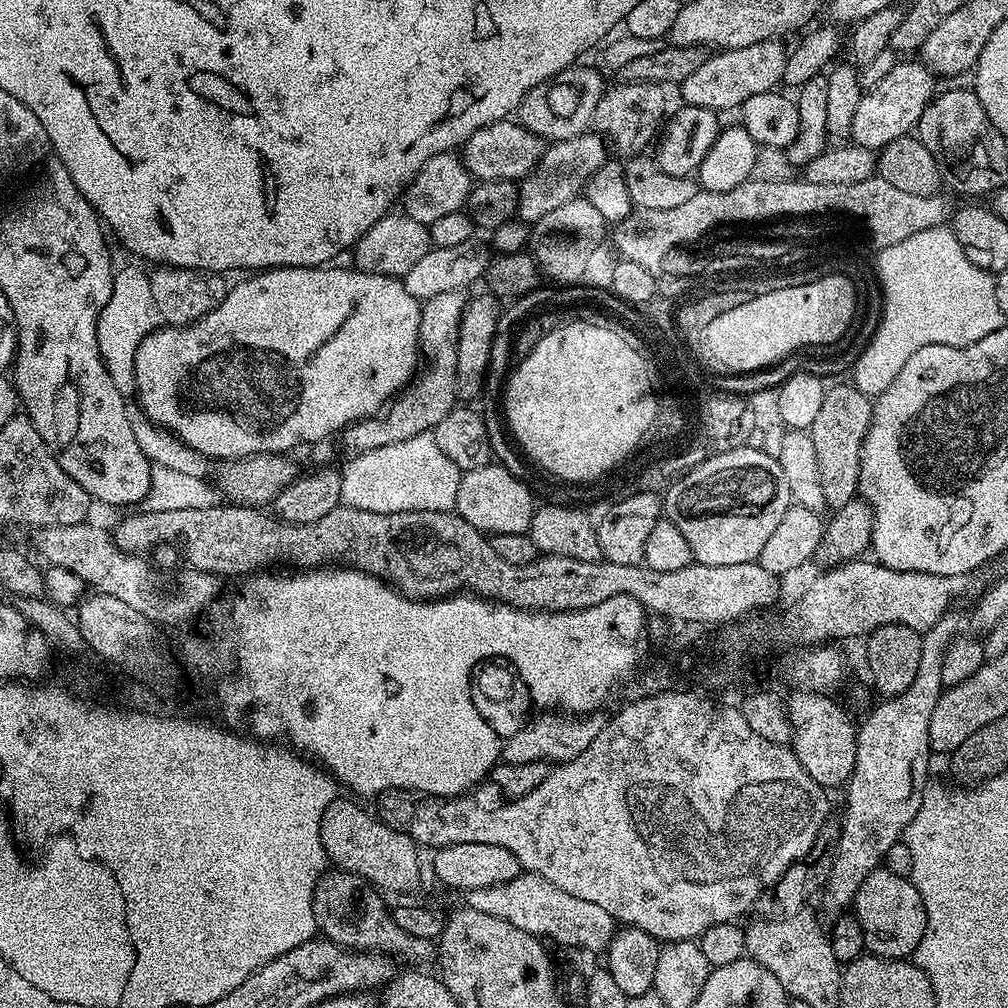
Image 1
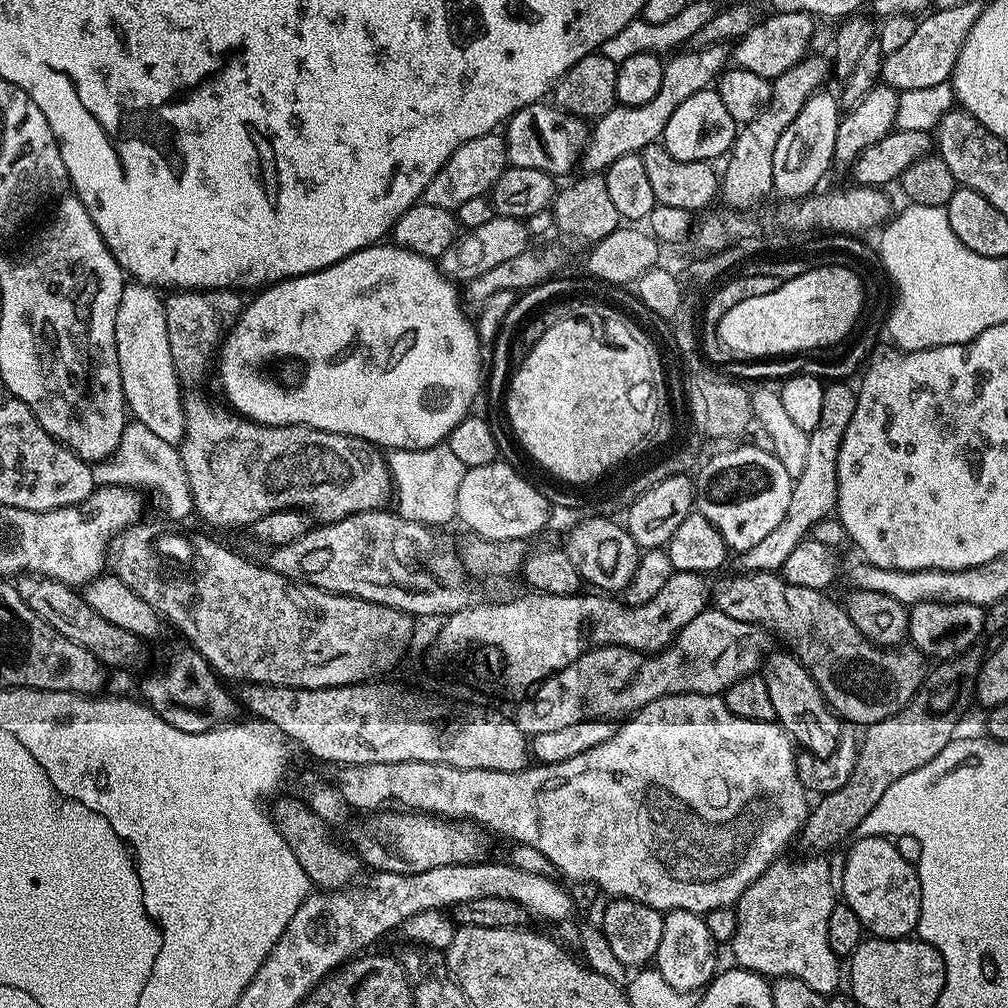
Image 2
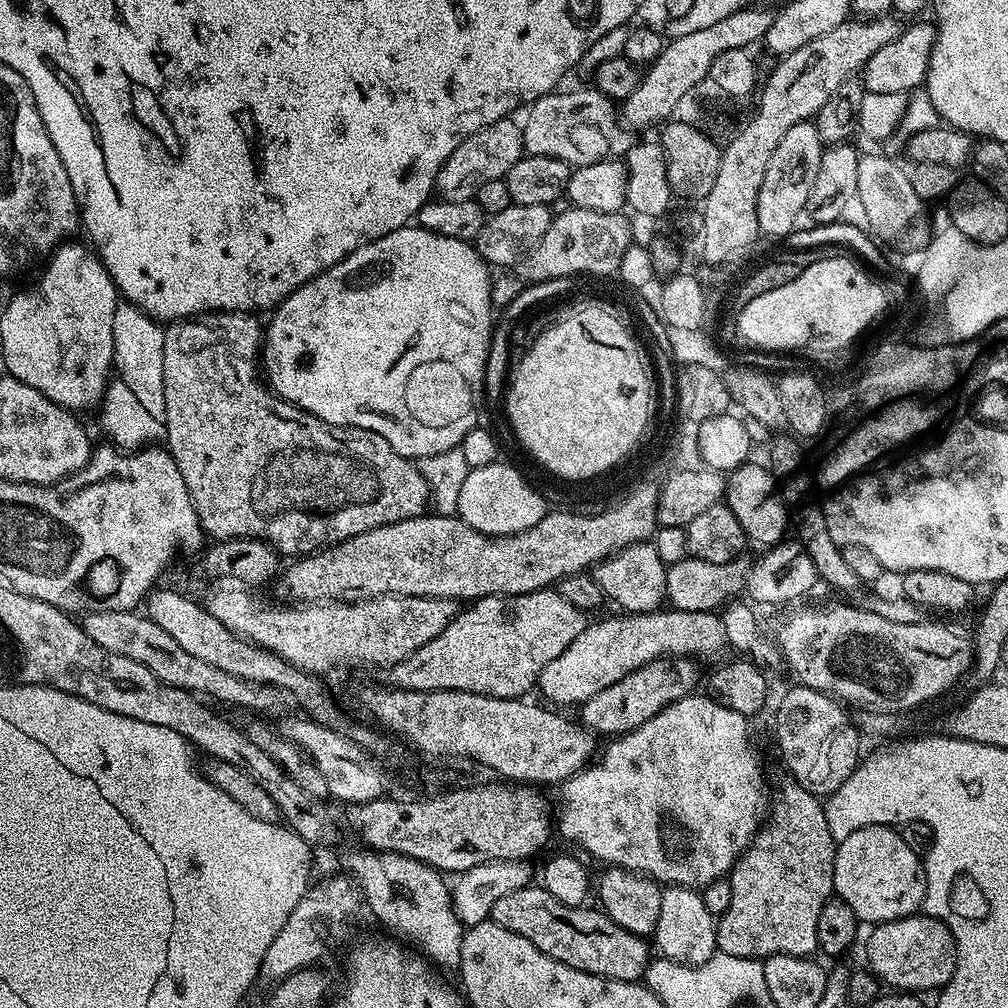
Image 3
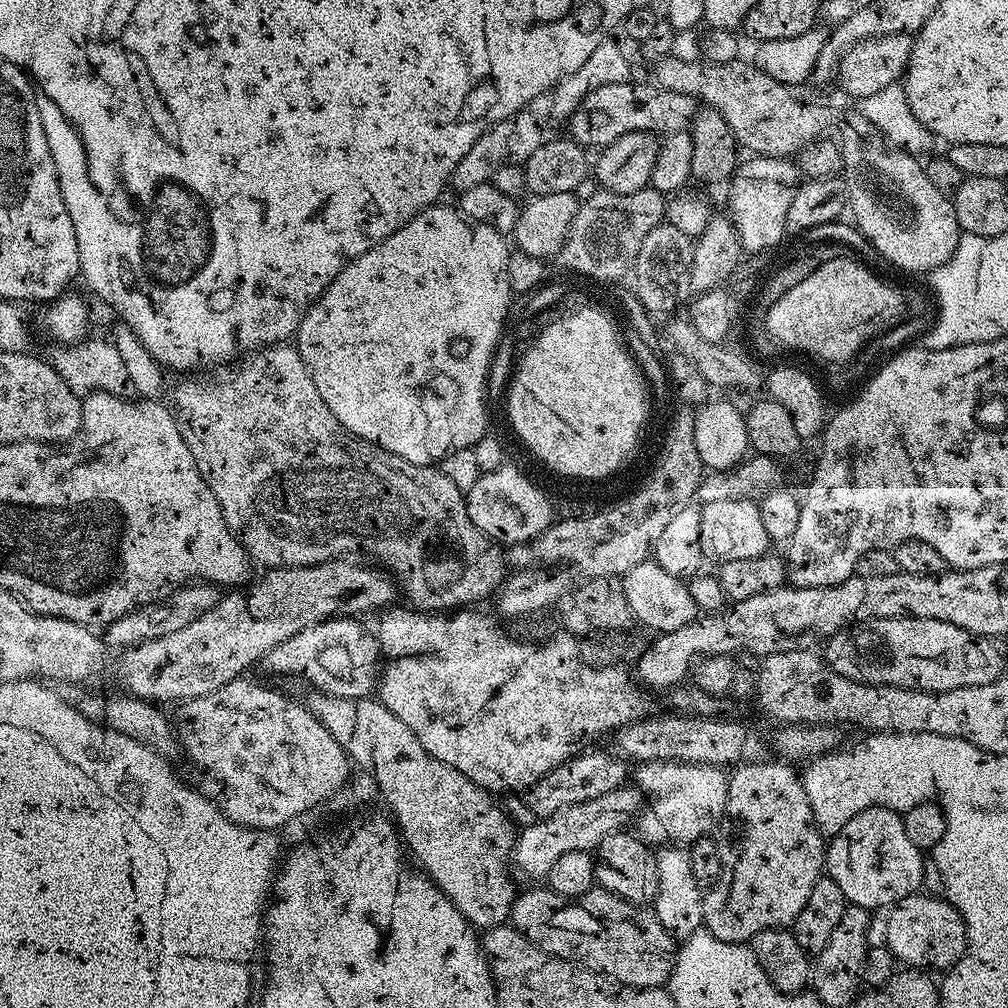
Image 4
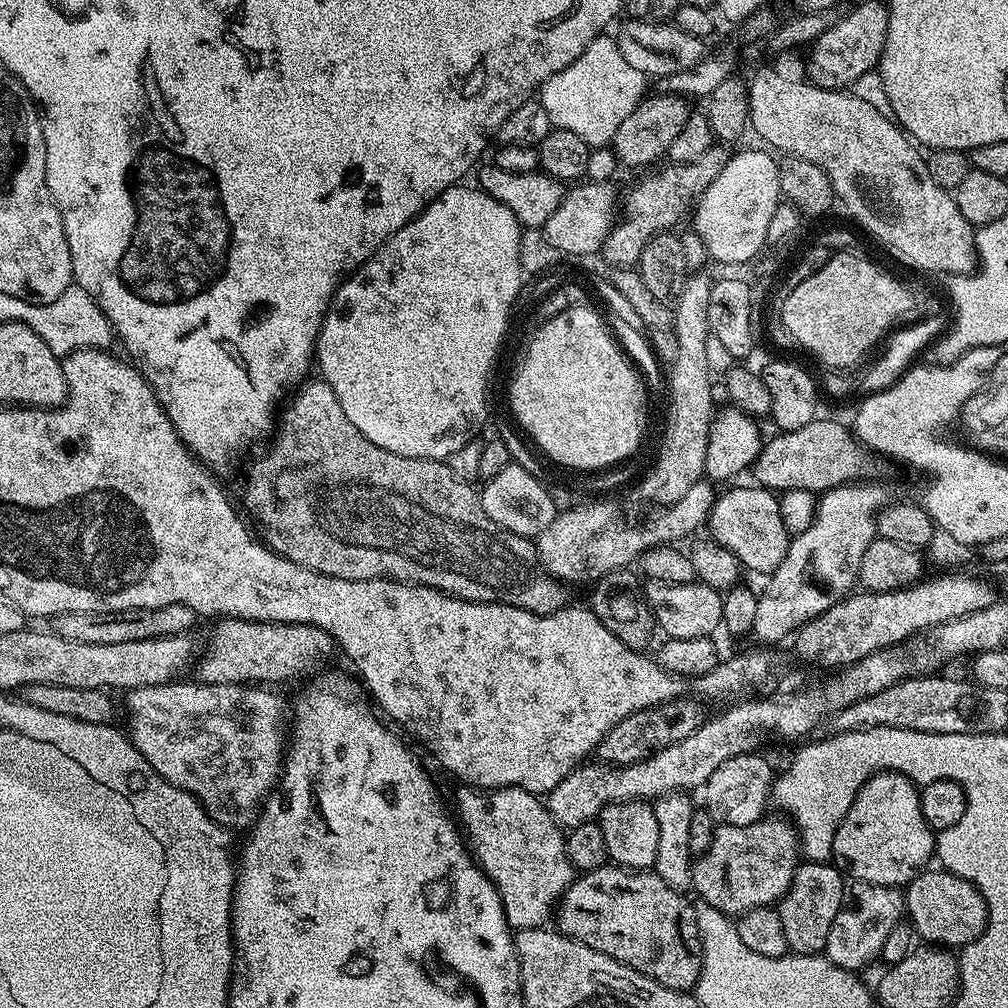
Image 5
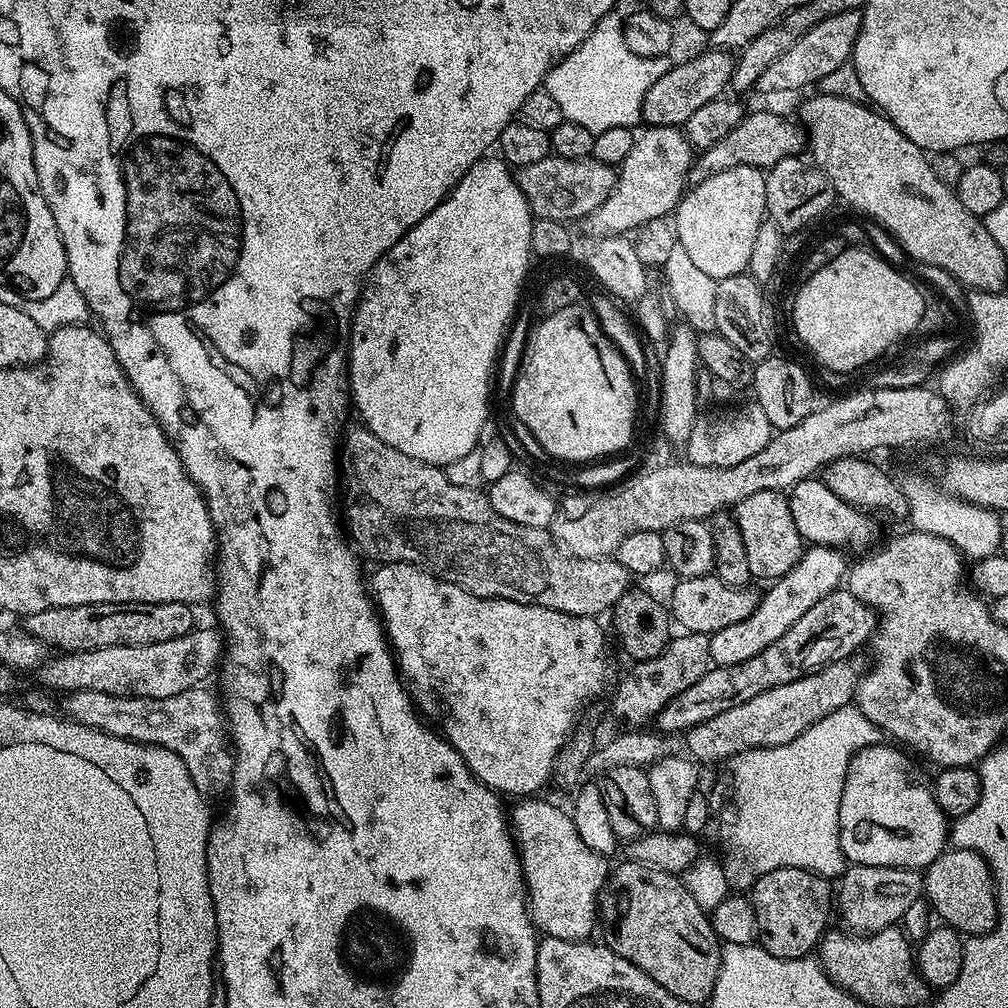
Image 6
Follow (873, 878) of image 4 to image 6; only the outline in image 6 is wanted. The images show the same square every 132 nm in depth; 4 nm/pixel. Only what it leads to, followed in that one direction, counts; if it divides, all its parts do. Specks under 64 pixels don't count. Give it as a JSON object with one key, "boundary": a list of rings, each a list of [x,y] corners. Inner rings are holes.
{"boundary":[[[887,743],[871,744],[869,748],[852,755],[840,803],[840,848],[849,865],[924,870],[934,862],[934,858],[946,851],[950,840],[950,820],[934,798],[929,777],[927,780],[923,770],[916,768],[915,762],[911,760],[913,757],[907,751]]]}

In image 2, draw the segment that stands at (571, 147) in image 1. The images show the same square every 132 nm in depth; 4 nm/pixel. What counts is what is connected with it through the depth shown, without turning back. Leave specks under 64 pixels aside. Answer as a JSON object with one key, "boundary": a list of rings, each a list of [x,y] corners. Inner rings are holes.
{"boundary":[[[725,44],[692,48],[673,55],[670,58],[672,60],[669,59],[664,65],[661,87],[654,98],[650,98],[640,107],[616,105],[591,125],[588,143],[584,145],[583,171],[588,174],[603,173],[608,165],[613,164],[623,154],[643,151],[647,145],[659,141],[674,110],[696,92],[711,87],[727,67],[729,58],[730,50]]]}

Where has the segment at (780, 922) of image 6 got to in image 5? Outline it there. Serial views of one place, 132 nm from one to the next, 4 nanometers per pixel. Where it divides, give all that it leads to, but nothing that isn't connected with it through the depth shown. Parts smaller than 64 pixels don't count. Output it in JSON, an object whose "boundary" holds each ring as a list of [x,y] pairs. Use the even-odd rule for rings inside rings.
{"boundary":[[[804,862],[796,869],[794,878],[780,899],[778,913],[788,952],[797,956],[814,956],[823,953],[830,926],[838,918],[838,910],[844,907],[846,877],[831,862]]]}

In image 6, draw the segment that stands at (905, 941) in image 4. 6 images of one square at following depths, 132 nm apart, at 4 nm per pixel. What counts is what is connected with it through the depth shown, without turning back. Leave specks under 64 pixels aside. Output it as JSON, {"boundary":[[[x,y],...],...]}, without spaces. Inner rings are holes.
{"boundary":[[[971,848],[946,850],[928,865],[923,878],[926,899],[945,925],[965,937],[985,936],[996,929],[996,881],[992,879],[987,862]]]}

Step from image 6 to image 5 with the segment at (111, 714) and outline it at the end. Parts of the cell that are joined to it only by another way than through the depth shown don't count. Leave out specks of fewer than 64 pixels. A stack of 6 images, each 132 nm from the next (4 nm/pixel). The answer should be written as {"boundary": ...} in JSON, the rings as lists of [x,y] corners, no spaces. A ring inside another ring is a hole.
{"boundary":[[[173,682],[171,684],[159,684],[158,686],[146,686],[145,688],[133,688],[127,693],[128,696],[128,728],[127,735],[132,745],[140,751],[142,758],[154,766],[154,770],[166,782],[170,782],[175,788],[181,788],[189,792],[196,801],[208,811],[208,815],[225,830],[232,828],[251,829],[255,824],[260,809],[264,807],[265,800],[272,795],[277,787],[284,757],[286,755],[286,716],[284,720],[284,704],[275,696],[275,691],[264,686],[249,686],[246,684],[184,684],[188,682]]]}

